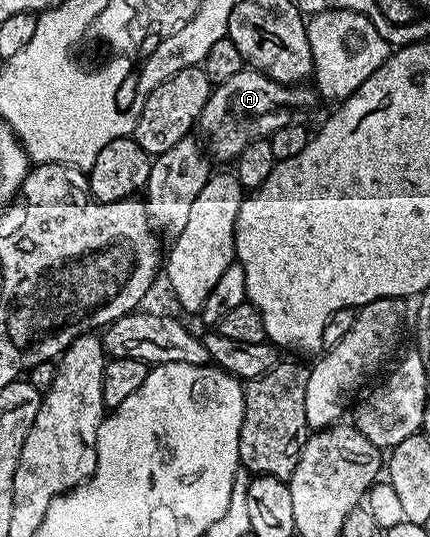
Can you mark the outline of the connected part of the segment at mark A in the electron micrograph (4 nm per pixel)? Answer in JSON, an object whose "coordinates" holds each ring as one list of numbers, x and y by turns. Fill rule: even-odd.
{"coordinates":[[244,69,236,73,236,77,228,77,228,81,217,84,211,90,208,105,204,105,197,126,206,130,210,138,208,151,215,160,233,160,252,141,269,139,276,129,291,123,295,118,294,111,312,106,314,99,315,92,310,87,306,88,306,85,278,83,261,71]]}

